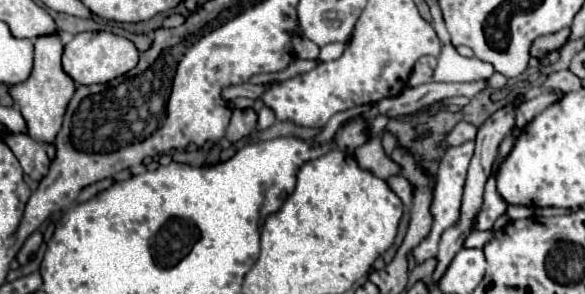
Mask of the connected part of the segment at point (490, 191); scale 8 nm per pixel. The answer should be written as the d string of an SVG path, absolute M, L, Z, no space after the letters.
M490 176L485 184L482 209L474 220L476 230L491 230L498 217L506 212L508 204L498 194L494 176Z

